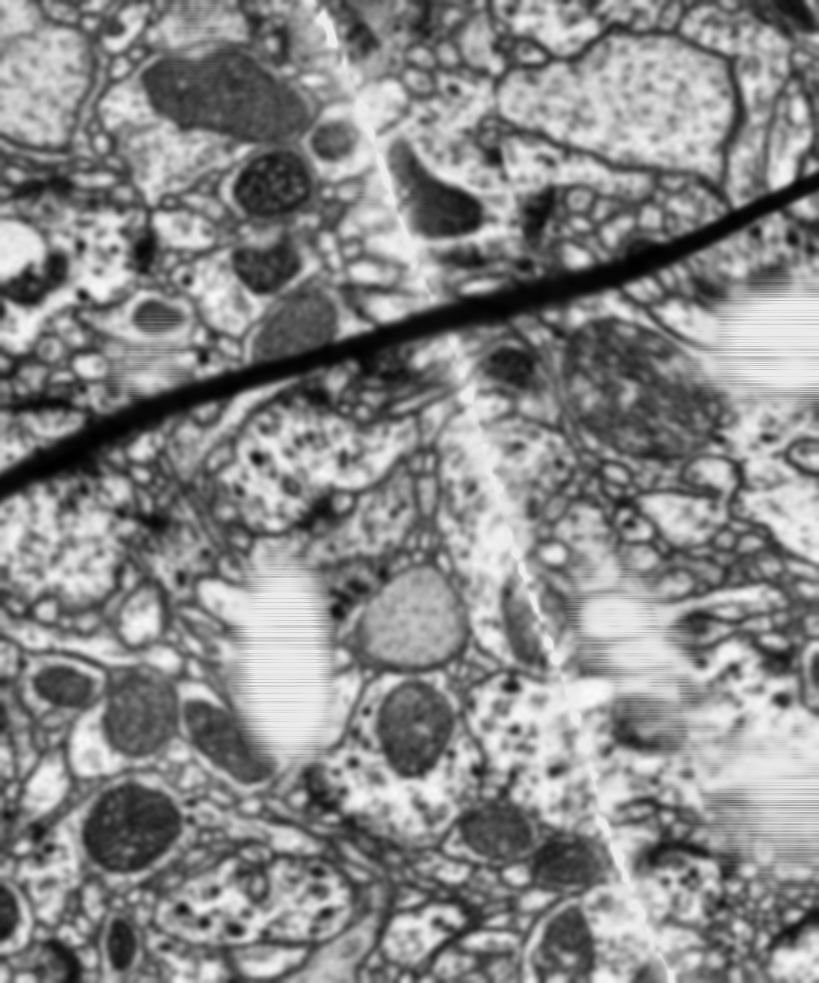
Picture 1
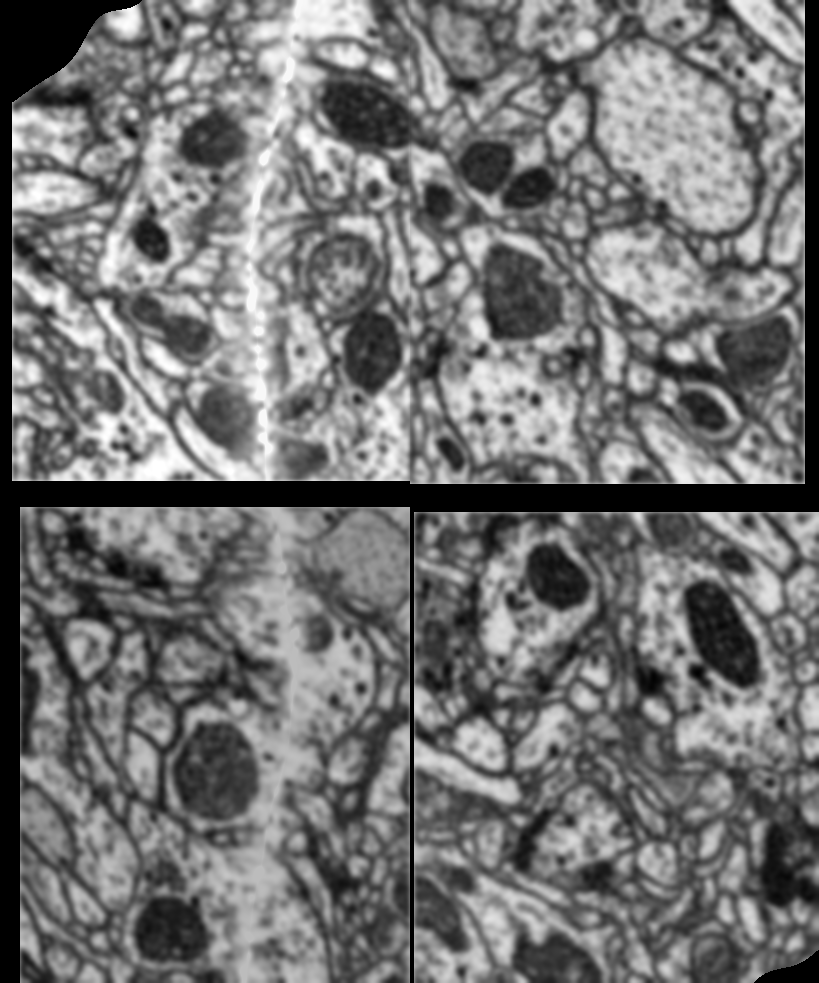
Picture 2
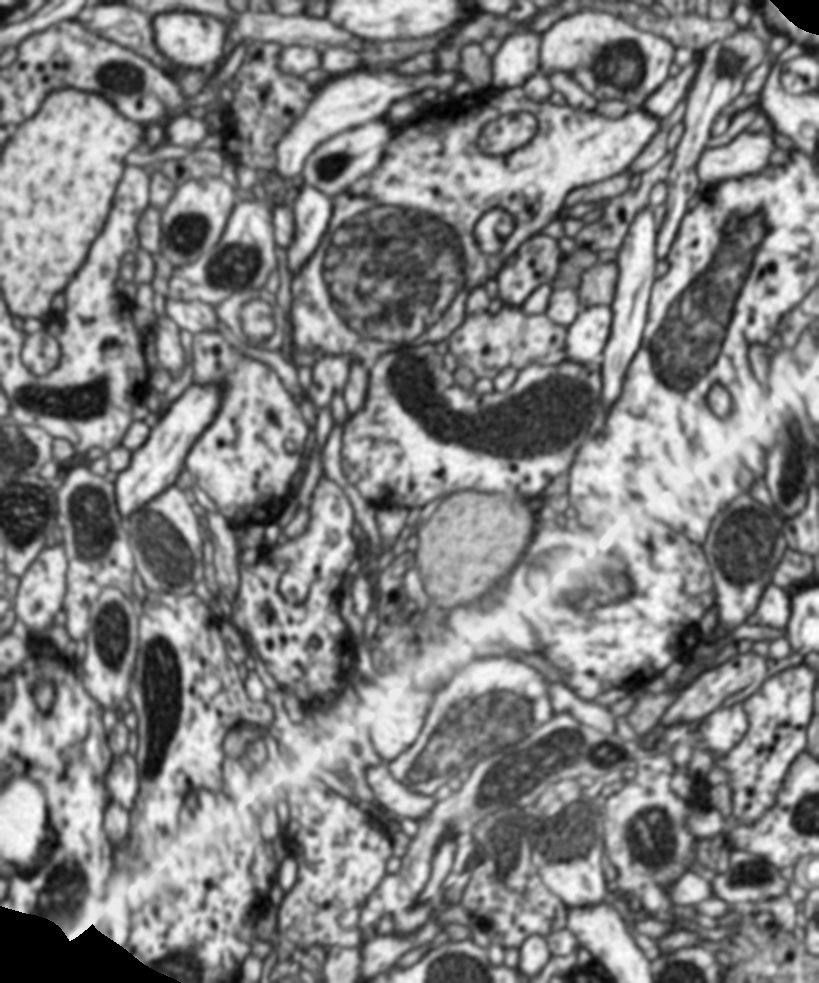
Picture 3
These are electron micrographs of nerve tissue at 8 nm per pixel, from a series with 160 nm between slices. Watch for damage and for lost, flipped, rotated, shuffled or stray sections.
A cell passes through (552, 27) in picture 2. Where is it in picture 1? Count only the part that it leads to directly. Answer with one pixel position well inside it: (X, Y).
(760, 56)

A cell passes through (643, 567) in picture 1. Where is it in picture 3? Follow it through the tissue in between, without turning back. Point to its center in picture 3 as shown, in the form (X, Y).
(564, 307)

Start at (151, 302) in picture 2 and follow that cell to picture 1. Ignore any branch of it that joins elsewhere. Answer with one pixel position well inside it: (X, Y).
(676, 586)

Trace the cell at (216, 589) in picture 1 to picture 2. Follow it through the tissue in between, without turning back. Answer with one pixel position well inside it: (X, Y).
(477, 739)

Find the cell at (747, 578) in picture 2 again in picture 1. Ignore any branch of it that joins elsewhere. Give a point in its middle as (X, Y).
(150, 315)

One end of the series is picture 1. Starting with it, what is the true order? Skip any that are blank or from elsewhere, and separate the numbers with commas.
1, 3, 2

